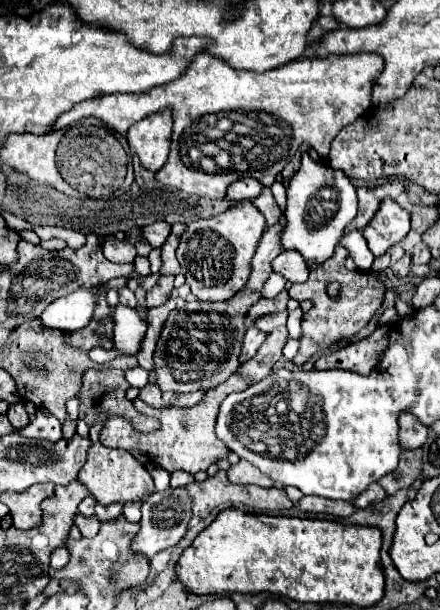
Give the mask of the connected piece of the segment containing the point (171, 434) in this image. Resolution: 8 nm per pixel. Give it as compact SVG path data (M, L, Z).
M232 374L222 386L216 386L214 390L208 390L202 400L192 406L192 408L176 408L176 406L170 406L170 408L152 408L148 406L146 402L142 402L140 398L134 400L134 406L138 412L146 414L146 416L154 416L162 422L162 428L154 434L138 434L128 420L122 420L122 418L114 418L114 422L106 422L106 426L102 428L100 432L100 442L108 448L124 448L124 450L142 450L154 464L158 464L162 470L166 472L178 472L178 470L184 470L184 472L190 472L190 474L196 474L196 472L202 472L202 470L208 470L210 464L218 462L218 460L224 460L228 458L230 450L228 446L224 446L224 442L216 436L214 432L214 426L216 426L216 416L218 416L218 408L222 404L222 400L230 394L230 392L242 392L246 390L248 386L252 384L250 378L244 378L240 374Z

